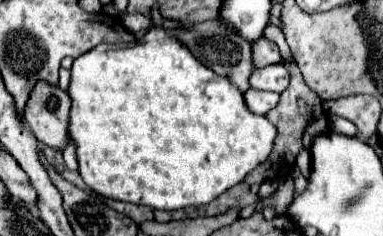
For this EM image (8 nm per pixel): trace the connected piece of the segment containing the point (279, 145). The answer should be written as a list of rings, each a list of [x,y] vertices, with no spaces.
[[[294,61],[290,63],[284,63],[286,69],[290,71],[290,87],[280,95],[280,103],[278,107],[274,107],[274,111],[270,111],[266,117],[270,121],[276,123],[276,129],[278,129],[278,137],[276,137],[276,145],[274,145],[274,151],[272,155],[260,165],[254,169],[254,173],[250,173],[246,177],[246,183],[264,183],[266,179],[280,179],[284,177],[294,161],[296,161],[296,155],[300,149],[310,149],[310,143],[316,135],[320,133],[326,133],[328,131],[328,119],[324,115],[324,109],[322,109],[322,99],[318,99],[318,95],[304,83],[302,79],[302,73],[298,69],[298,65]]]

